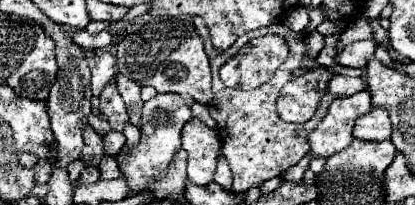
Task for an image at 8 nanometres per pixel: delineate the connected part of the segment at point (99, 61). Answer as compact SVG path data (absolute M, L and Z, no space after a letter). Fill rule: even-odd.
M99 49L99 51L85 51L85 59L91 67L91 91L93 95L101 95L103 87L109 83L111 77L115 77L117 65L113 53Z

